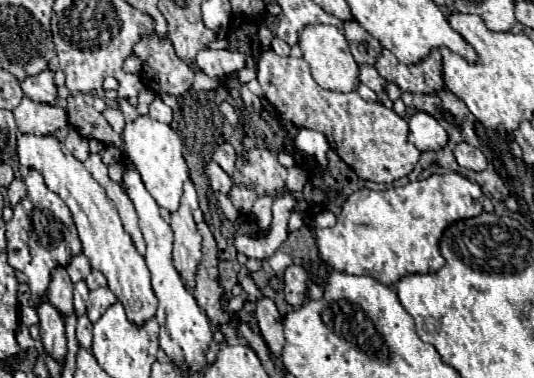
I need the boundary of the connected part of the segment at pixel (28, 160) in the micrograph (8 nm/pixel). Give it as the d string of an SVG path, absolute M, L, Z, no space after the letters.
M18 134L18 160L24 168L34 168L44 176L46 186L56 192L72 212L74 224L78 228L78 236L82 242L82 252L90 260L94 270L100 270L106 280L108 288L114 296L124 304L126 316L134 324L142 324L154 316L158 308L158 300L150 286L150 272L144 258L138 254L130 234L124 230L122 220L114 202L106 196L106 190L92 178L86 166L72 156L72 152L52 134L36 136L36 134Z

